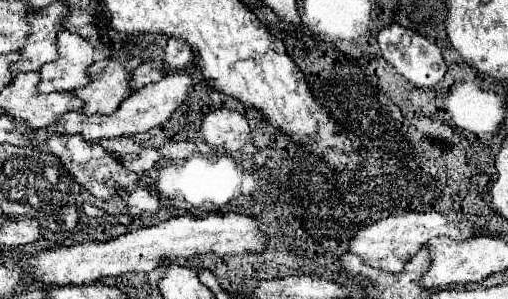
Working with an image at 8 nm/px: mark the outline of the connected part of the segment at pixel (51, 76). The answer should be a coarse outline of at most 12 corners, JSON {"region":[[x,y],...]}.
{"region":[[61,31],[57,61],[41,67],[39,91],[91,81],[93,45]]}

